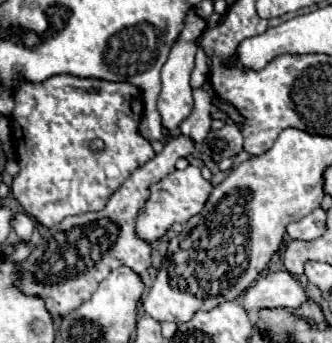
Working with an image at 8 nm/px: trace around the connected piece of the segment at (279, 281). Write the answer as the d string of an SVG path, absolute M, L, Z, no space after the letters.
M287 270L261 276L243 294L243 306L247 312L263 308L299 308L305 300L305 288Z

